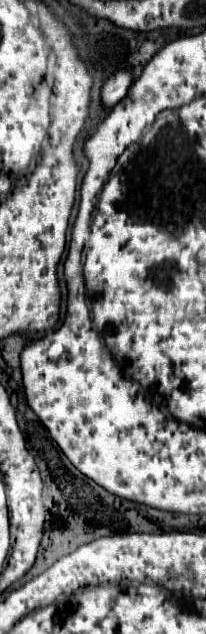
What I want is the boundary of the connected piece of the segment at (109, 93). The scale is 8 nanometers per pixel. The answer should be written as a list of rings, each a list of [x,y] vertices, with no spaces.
[[[122,68],[114,76],[110,76],[106,80],[106,84],[102,86],[102,102],[104,102],[104,106],[110,108],[116,102],[120,102],[126,96],[132,82],[134,82],[134,74],[132,74],[130,68]]]

